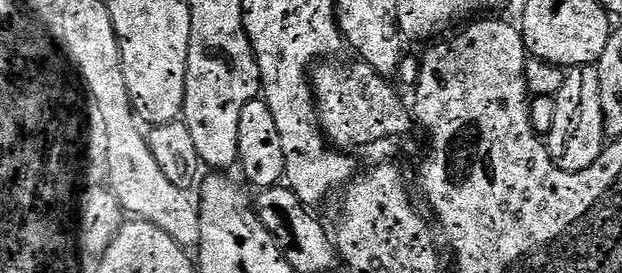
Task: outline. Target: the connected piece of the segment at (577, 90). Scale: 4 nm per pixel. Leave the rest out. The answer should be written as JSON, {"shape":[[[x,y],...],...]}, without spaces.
{"shape":[[[592,66],[571,69],[564,77],[564,85],[555,102],[556,117],[550,129],[551,151],[567,172],[588,168],[604,153],[606,147],[599,71]]]}

